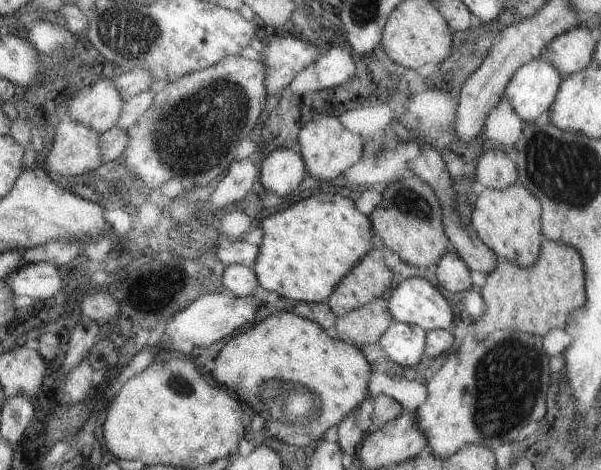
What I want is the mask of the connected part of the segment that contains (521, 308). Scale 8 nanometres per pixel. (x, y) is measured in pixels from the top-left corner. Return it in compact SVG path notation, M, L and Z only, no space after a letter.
M543 238L537 261L532 266L517 267L511 262L498 260L496 266L487 274L479 292L483 300L483 309L473 322L473 340L481 341L500 329L512 329L542 338L550 328L562 329L569 313L584 304L583 264L579 254L572 247Z

